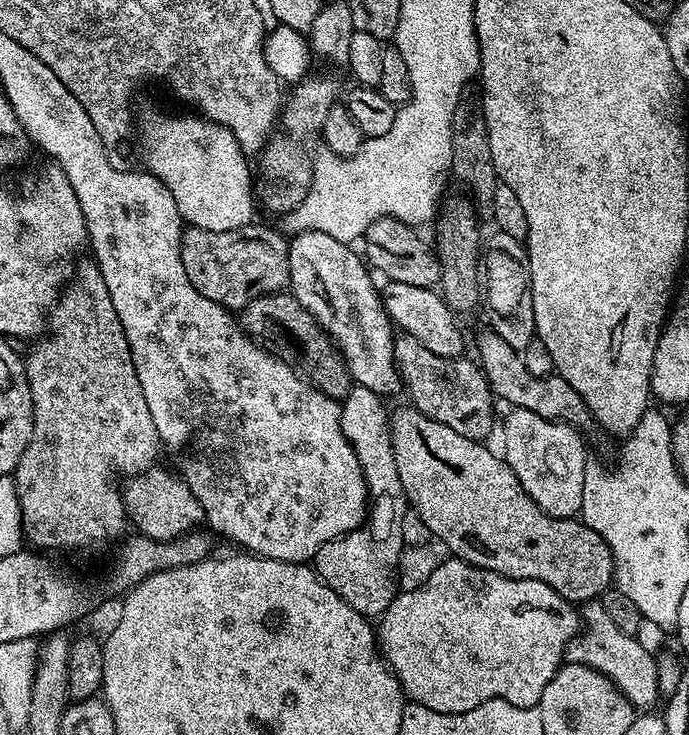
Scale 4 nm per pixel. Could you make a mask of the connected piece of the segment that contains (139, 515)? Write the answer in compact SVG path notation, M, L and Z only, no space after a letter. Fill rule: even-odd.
M158 466L133 476L123 485L124 510L129 521L136 523L135 531L151 540L173 540L199 529L205 523L204 511L194 498L190 486L179 475L171 476Z

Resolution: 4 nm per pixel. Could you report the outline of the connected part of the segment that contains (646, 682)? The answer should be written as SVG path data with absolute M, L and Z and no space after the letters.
M599 602L585 603L583 608L582 627L576 633L575 638L569 642L568 648L564 652L564 660L567 663L585 664L586 667L602 673L608 680L611 680L613 686L636 710L651 709L652 703L661 699L658 690L656 656L648 653L639 644L639 639L635 635L623 633L614 626L613 621Z

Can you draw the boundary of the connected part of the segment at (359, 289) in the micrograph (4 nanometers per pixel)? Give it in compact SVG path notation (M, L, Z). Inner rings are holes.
M297 232L291 237L288 245L288 278L291 291L297 300L312 313L320 318L327 310L328 304L332 307L332 320L340 324L344 316L348 320L356 319L356 332L360 335L360 348L352 348L346 352L346 363L348 371L351 372L353 381L359 387L368 388L371 392L378 393L381 398L388 398L391 392L400 392L402 381L400 373L396 371L396 349L394 347L394 328L388 319L388 314L384 309L382 292L379 287L372 285L372 280L368 277L370 268L362 259L361 253L355 252L355 247L338 242L330 238L330 234L321 232Z

